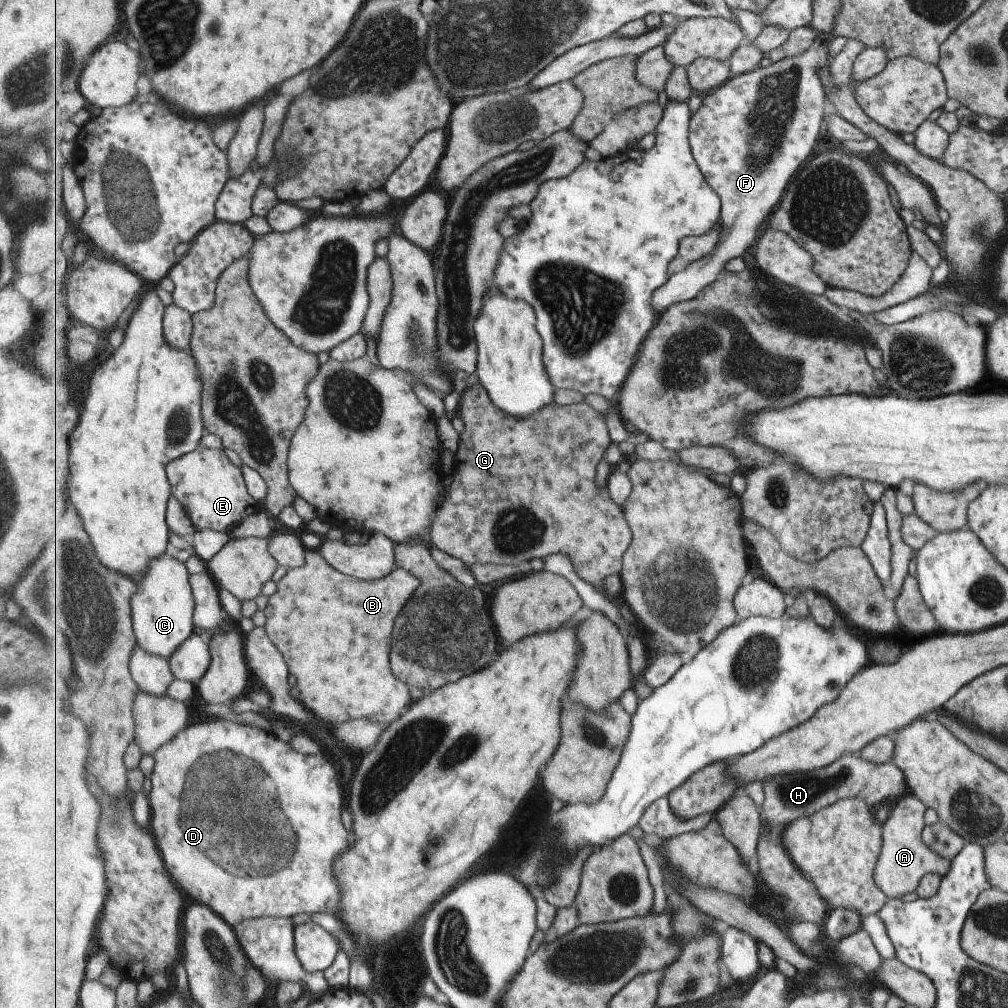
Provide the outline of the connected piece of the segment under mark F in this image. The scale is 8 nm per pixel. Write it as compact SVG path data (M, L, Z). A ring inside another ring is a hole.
M817 37L807 52L773 63L767 68L759 67L754 72L739 74L716 91L703 96L702 105L693 114L690 123L690 144L701 172L721 198L723 236L711 256L689 263L684 270L670 276L661 288L653 292L653 308L657 314L663 316L671 306L698 297L721 278L725 266L731 260L741 259L743 254L747 254L781 203L794 177L811 159L823 118L825 90L821 84L821 68L829 66L831 62L828 52L829 41Z

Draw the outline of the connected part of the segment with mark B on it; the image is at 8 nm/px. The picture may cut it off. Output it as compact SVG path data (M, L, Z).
M319 548L306 549L305 566L301 566L301 568L289 568L285 576L277 583L278 589L274 595L270 596L269 607L264 611L267 616L266 632L271 638L271 641L279 648L281 654L283 654L290 674L297 678L296 687L299 690L297 700L301 700L321 722L333 726L345 724L348 720L369 718L370 720L375 720L375 722L381 722L384 726L389 726L412 706L413 702L411 701L409 685L399 680L396 674L393 674L393 670L391 670L391 636L393 636L393 630L395 630L393 626L395 626L397 616L401 615L401 610L405 608L405 604L408 604L409 600L412 600L415 590L419 588L419 583L419 580L413 574L409 574L403 568L396 568L396 570L393 570L392 575L375 581L358 580L357 578L346 576L325 560Z

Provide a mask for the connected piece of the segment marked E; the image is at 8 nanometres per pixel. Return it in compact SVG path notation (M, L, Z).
M200 445L195 451L191 451L170 463L168 465L168 476L172 485L172 496L175 496L183 504L197 531L203 531L207 528L212 531L230 532L235 525L240 524L245 518L262 509L262 505L253 498L247 489L242 468L235 466L223 449L210 450Z

